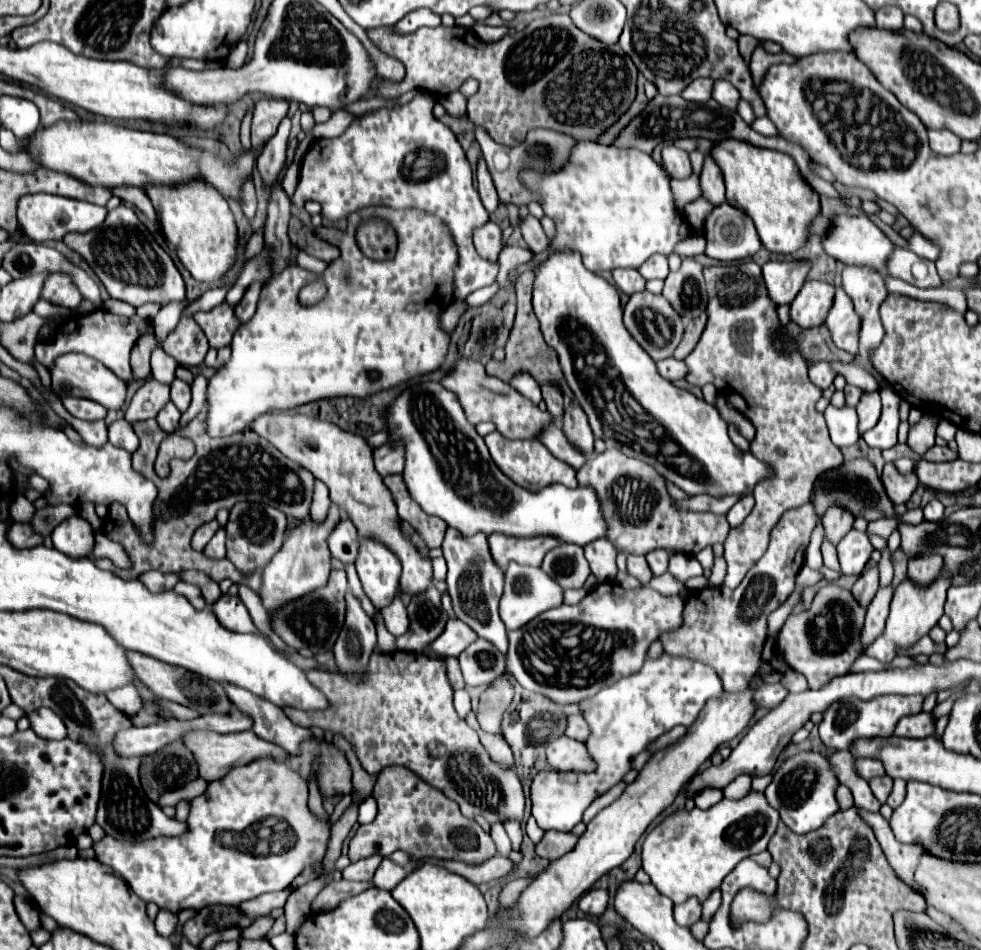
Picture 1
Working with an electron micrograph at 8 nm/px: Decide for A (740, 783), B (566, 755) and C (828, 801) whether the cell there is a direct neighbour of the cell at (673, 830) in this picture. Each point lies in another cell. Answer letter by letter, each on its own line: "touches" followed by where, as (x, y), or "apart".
A: touches (737, 799)
B: apart
C: touches (772, 806)

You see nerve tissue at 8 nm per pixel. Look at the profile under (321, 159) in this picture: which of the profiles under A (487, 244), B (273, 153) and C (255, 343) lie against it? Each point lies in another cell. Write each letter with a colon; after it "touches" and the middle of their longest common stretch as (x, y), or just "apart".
A: touches (476, 248)
B: apart
C: touches (445, 228)

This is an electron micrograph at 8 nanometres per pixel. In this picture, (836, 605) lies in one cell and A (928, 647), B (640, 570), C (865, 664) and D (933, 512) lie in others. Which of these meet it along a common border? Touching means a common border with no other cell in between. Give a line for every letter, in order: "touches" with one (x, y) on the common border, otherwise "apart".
A: apart
B: apart
C: touches (854, 661)
D: apart

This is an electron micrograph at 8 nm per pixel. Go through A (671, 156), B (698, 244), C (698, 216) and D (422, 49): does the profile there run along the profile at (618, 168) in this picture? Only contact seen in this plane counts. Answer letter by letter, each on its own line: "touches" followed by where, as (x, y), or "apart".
A: touches (667, 171)
B: touches (680, 241)
C: touches (688, 220)
D: touches (586, 140)

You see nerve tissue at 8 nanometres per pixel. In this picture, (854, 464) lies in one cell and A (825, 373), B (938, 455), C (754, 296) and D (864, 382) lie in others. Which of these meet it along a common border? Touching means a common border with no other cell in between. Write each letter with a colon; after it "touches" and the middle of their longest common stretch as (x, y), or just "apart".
A: apart
B: apart
C: touches (824, 471)
D: apart

